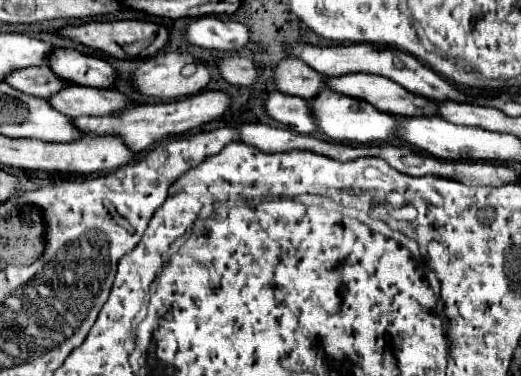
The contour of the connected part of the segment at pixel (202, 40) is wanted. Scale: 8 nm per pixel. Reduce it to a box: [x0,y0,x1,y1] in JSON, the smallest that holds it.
[184,17,250,51]

